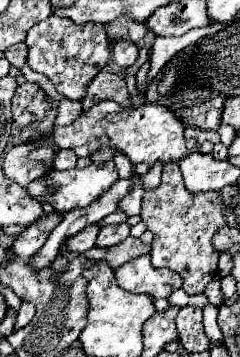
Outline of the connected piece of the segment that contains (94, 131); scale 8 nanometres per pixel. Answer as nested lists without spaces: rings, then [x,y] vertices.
[[[109,99],[95,103],[91,109],[83,111],[79,119],[75,119],[67,127],[55,127],[53,129],[53,141],[59,149],[71,149],[77,157],[89,157],[105,147],[113,149],[113,153],[123,153],[133,165],[135,163],[147,163],[153,165],[157,161],[179,161],[187,157],[195,149],[195,139],[183,137],[183,125],[181,121],[169,111],[167,107],[149,105],[145,103],[141,109],[131,111],[121,107],[119,103],[113,103]]]

